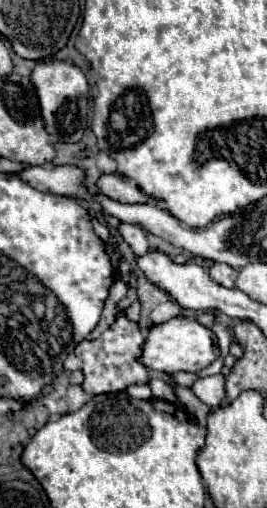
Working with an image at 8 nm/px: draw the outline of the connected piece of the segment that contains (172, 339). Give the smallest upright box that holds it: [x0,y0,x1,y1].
[140,317,218,373]

